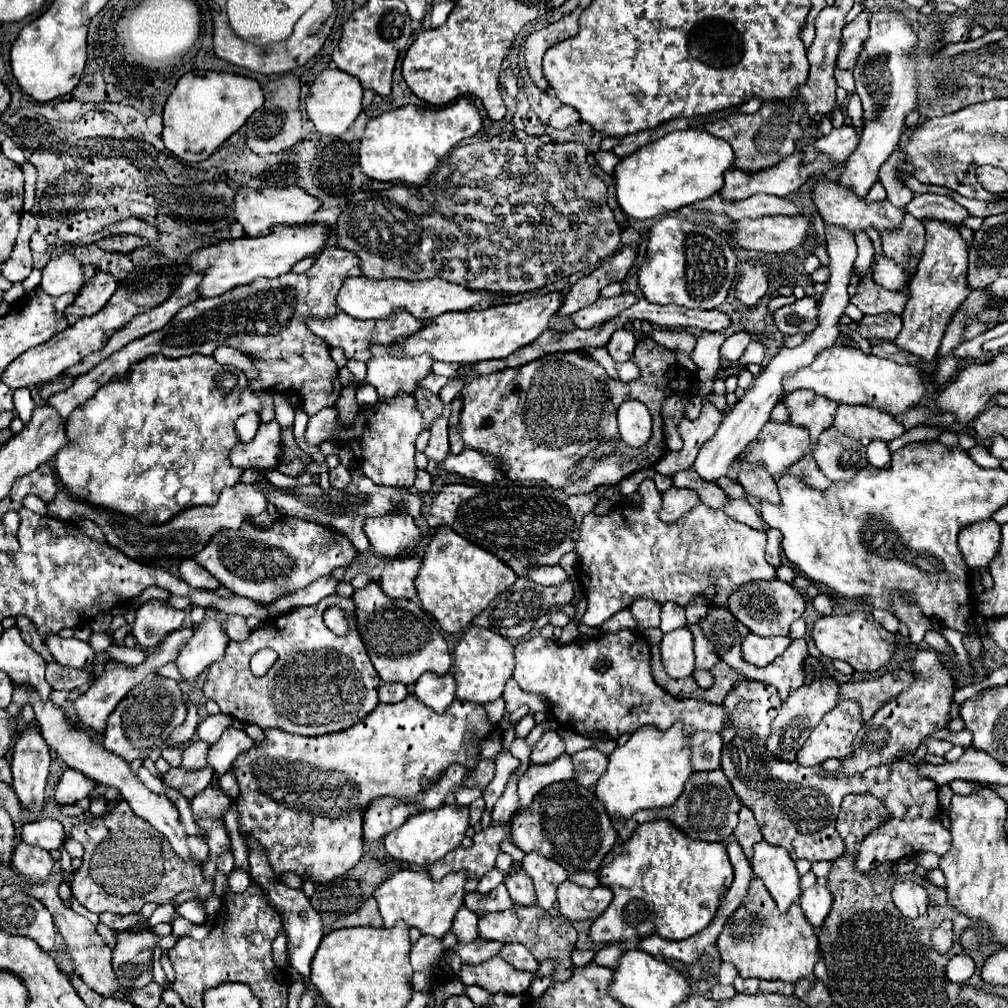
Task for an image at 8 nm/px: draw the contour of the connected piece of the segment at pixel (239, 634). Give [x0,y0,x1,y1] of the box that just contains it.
[225,614,251,640]

